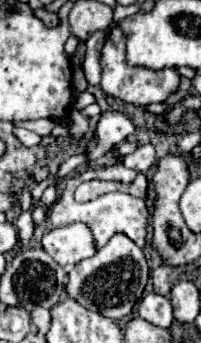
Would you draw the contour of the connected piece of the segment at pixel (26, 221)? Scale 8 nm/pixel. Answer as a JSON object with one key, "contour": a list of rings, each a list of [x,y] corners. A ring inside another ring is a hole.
{"contour":[[[33,202],[31,208],[27,212],[20,214],[16,221],[16,229],[19,233],[19,244],[21,246],[29,244],[35,227],[33,226],[32,212],[36,208],[36,204]]]}

